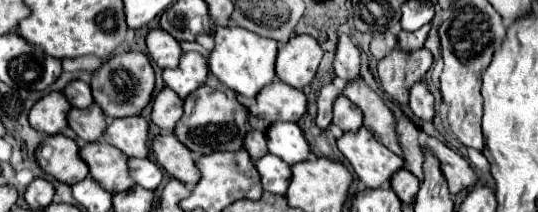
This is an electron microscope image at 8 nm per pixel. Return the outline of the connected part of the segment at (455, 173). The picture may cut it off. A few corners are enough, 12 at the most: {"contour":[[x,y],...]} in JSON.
{"contour":[[442,141],[424,143],[440,159],[454,195],[478,183],[468,161]]}

